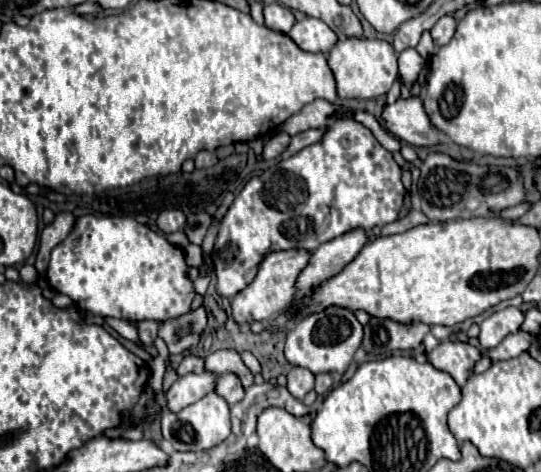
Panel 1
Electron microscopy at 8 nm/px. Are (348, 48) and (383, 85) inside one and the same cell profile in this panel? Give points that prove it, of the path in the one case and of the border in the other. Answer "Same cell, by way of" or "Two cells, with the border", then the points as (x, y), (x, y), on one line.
Same cell, by way of (366, 69)

